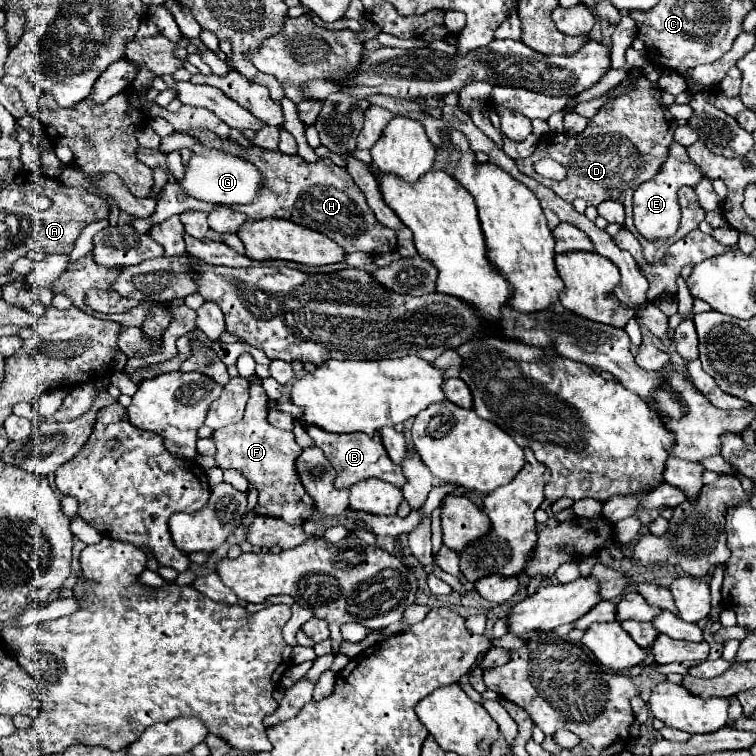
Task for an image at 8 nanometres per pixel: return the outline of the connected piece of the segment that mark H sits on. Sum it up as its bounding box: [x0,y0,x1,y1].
[184,130,396,254]

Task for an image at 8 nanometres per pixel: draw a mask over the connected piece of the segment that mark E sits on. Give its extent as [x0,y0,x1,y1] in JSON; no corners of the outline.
[634,142,704,240]

